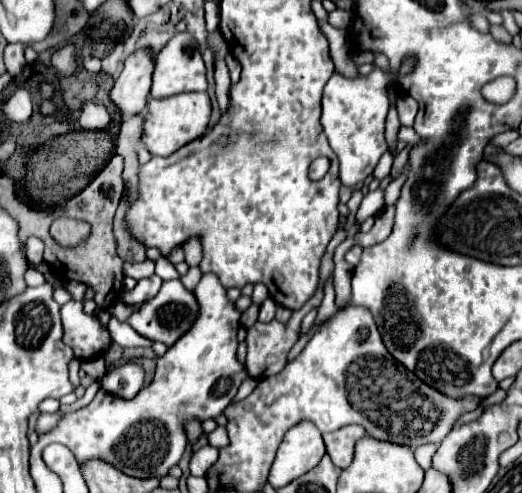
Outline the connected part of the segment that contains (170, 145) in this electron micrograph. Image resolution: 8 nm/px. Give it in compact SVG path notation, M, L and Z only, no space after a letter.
M184 92L174 94L168 98L150 98L148 100L148 114L144 118L142 128L142 142L146 144L152 156L170 156L182 144L198 138L202 130L208 128L210 120L210 98L206 92Z

